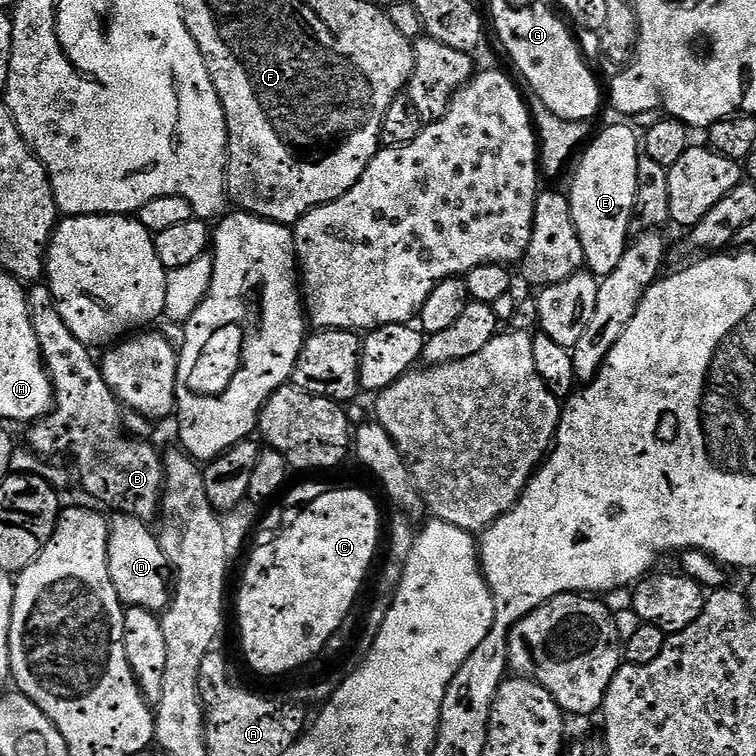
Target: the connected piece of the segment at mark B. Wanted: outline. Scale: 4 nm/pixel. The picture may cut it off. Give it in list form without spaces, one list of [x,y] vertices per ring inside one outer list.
[[[33,283],[27,294],[32,325],[38,334],[44,367],[52,379],[54,393],[54,410],[29,427],[32,429],[28,432],[27,447],[40,458],[69,456],[80,475],[81,486],[94,499],[109,504],[113,513],[145,522],[155,521],[161,515],[160,502],[164,499],[163,455],[148,444],[152,442],[133,438],[126,431],[122,404],[110,386],[106,386],[97,357],[70,334],[47,283]]]

